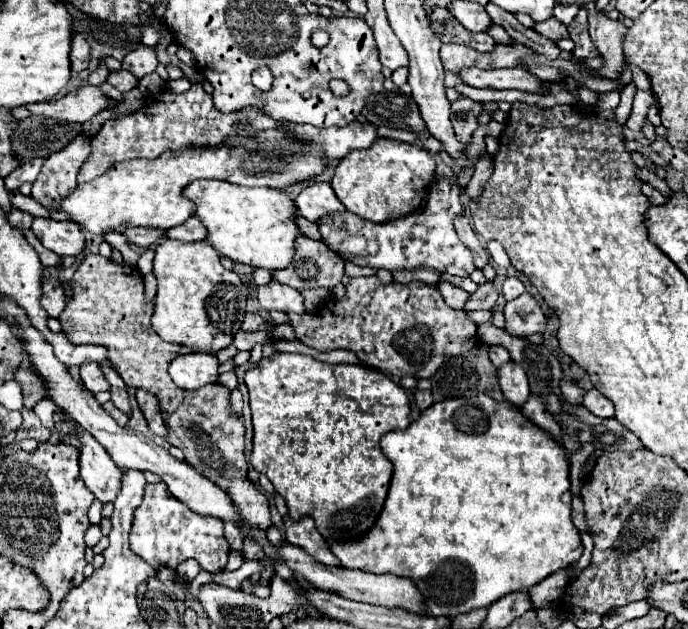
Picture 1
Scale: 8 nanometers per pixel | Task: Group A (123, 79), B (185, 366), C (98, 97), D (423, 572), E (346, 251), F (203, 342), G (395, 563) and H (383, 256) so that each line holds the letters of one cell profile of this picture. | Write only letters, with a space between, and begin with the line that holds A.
A
B
C
D G
E H
F

